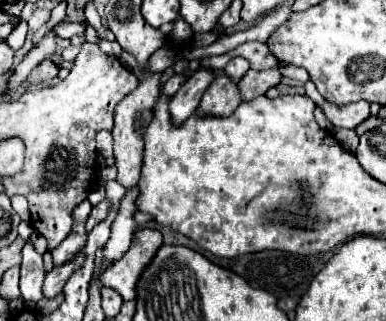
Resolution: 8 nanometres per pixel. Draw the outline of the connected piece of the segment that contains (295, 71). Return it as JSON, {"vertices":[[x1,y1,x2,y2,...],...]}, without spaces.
{"vertices":[[285,62,280,63,279,71,282,76,298,80,302,83,306,83,310,79,308,72,304,68,296,67]]}

